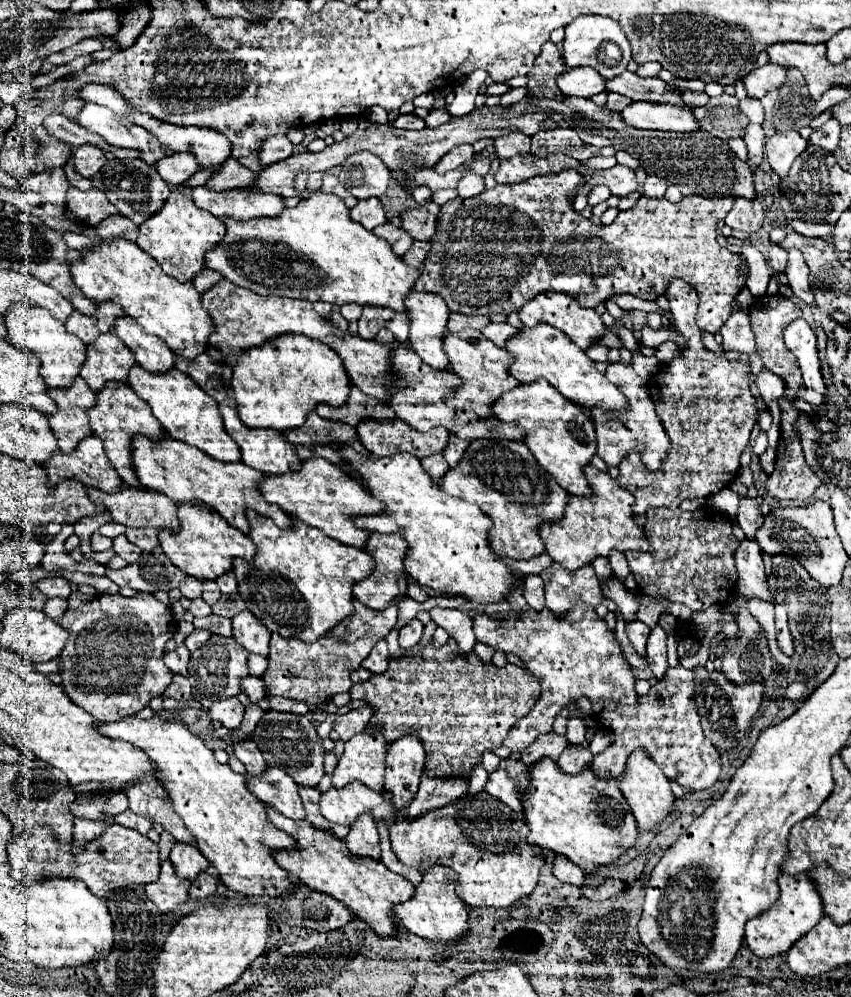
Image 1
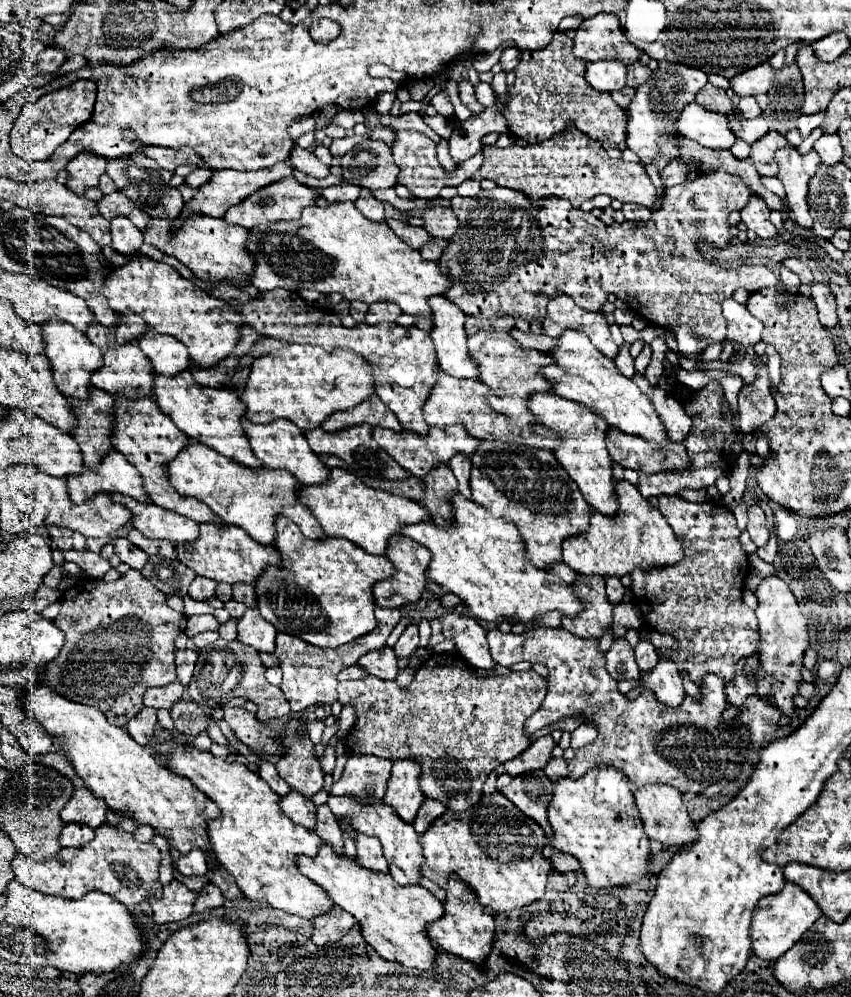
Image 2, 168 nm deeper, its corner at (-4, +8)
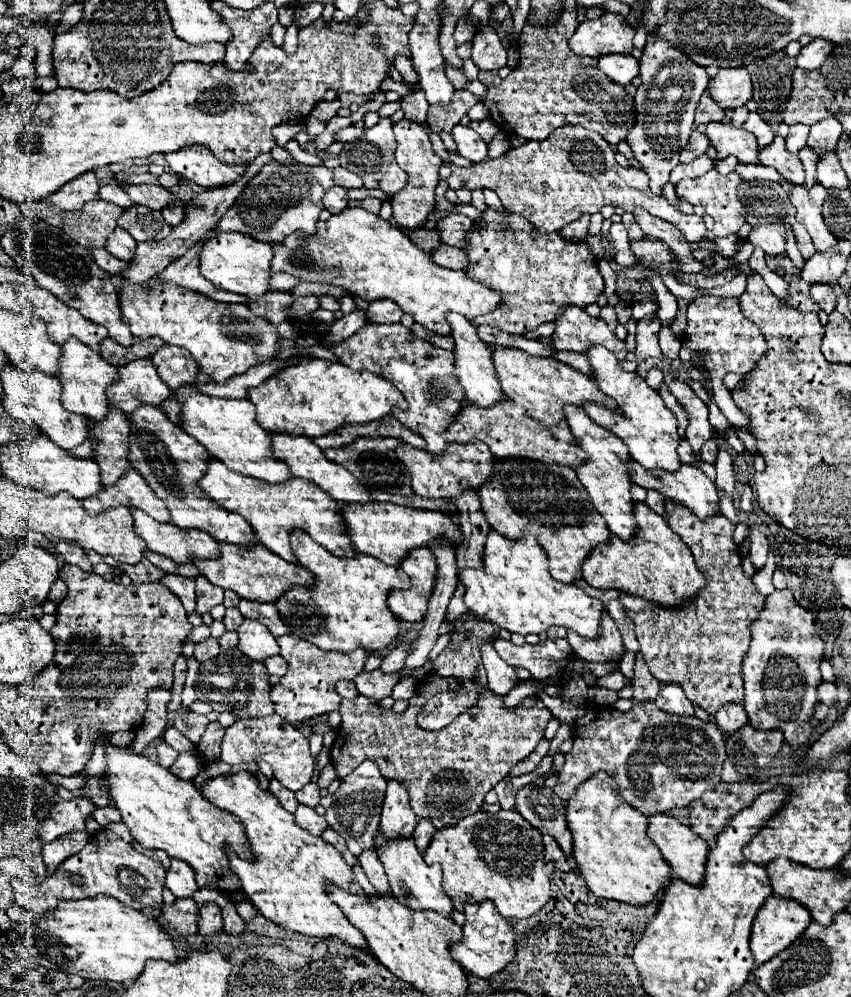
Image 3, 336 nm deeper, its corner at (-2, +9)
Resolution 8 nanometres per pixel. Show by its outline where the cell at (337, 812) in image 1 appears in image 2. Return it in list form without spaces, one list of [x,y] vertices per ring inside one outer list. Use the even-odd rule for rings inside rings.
[[[330,796],[328,798],[328,806],[336,816],[344,816],[352,822],[352,826],[366,834],[366,836],[376,836],[382,844],[382,852],[384,858],[388,862],[388,870],[392,874],[392,878],[400,884],[400,886],[414,886],[420,882],[422,872],[420,872],[420,864],[422,864],[422,848],[418,842],[418,834],[414,832],[412,824],[402,822],[394,810],[390,806],[386,806],[384,802],[374,802],[374,804],[362,804],[356,796]]]

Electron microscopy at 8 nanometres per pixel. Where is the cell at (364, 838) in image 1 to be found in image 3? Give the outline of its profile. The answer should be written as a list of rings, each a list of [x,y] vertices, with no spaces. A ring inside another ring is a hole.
[[[372,849],[362,851],[362,853],[358,855],[358,861],[360,861],[360,865],[362,865],[362,869],[364,869],[364,873],[366,873],[368,881],[376,887],[376,891],[378,891],[378,893],[382,893],[382,895],[390,895],[388,879],[386,879],[384,867],[380,865],[380,861],[378,861],[376,853],[372,853]]]

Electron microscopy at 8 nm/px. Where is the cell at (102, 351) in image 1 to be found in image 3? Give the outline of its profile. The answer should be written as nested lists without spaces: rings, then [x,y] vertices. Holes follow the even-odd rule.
[[[136,359],[118,367],[118,379],[106,389],[108,401],[124,413],[132,413],[142,403],[160,405],[170,393],[170,387],[158,377],[150,359]]]

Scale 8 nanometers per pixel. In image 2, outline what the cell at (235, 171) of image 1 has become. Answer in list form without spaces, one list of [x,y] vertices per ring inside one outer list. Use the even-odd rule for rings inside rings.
[[[196,168],[194,172],[190,172],[190,176],[184,178],[184,184],[190,186],[190,188],[198,188],[198,186],[202,186],[204,182],[210,180],[212,172],[214,172],[214,170],[208,170],[208,168],[206,168],[206,170],[204,170],[204,168]]]

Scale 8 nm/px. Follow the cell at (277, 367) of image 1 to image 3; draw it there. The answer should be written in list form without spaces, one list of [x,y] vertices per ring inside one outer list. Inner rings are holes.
[[[302,357],[294,365],[286,365],[276,371],[270,379],[260,383],[258,387],[248,389],[248,399],[256,405],[256,421],[266,431],[286,431],[290,435],[304,435],[304,437],[320,437],[324,433],[334,431],[344,423],[368,423],[392,413],[392,405],[404,405],[400,393],[390,385],[384,377],[374,375],[366,369],[352,371],[342,363],[334,363],[328,359],[318,357]]]

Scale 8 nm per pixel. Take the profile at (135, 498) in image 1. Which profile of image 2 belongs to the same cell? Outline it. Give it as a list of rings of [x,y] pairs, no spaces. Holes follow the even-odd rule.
[[[122,496],[122,504],[130,508],[134,528],[146,538],[168,540],[172,546],[194,542],[198,538],[198,524],[186,516],[162,510],[156,504],[142,504],[126,496]]]

